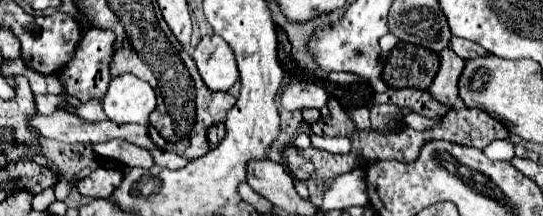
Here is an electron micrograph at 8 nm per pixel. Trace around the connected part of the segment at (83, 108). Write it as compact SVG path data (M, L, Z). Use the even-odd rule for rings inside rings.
M90 99L86 103L82 103L78 109L76 109L78 115L82 115L82 119L86 121L106 121L106 113L102 109L102 103L98 99Z

